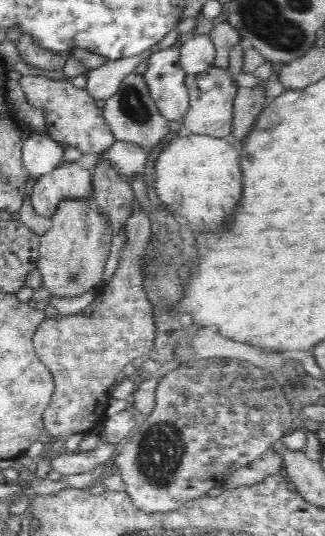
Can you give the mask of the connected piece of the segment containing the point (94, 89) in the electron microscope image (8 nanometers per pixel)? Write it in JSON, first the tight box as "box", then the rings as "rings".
{"box":[86,29,178,100],"rings":[[[175,29],[169,32],[161,42],[157,42],[155,46],[151,46],[149,50],[145,50],[143,54],[130,56],[129,58],[120,58],[119,60],[109,59],[104,65],[89,70],[87,72],[86,91],[95,100],[111,98],[121,86],[123,79],[128,74],[135,72],[135,68],[141,62],[145,62],[152,53],[160,49],[173,47],[178,34],[178,31]]]}

